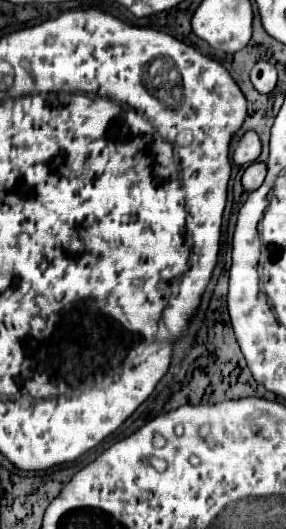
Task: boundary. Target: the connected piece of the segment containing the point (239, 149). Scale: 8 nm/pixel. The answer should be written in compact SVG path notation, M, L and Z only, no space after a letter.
M247 131L237 147L235 147L235 153L233 153L233 163L235 165L247 165L247 163L255 163L261 155L261 141L259 141L259 135L255 131Z

